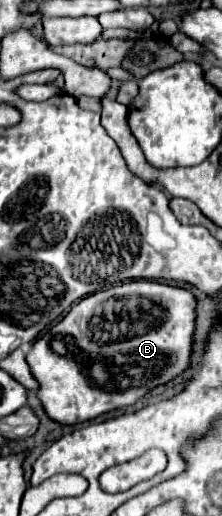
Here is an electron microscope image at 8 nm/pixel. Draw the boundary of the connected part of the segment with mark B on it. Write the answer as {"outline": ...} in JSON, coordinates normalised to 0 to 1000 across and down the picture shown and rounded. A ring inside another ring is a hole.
{"outline":[[[586,545],[486,564],[441,564],[315,599],[315,607],[189,649],[117,688],[144,727],[180,742],[171,773],[225,812],[342,824],[541,789],[586,789],[712,746],[766,742],[856,711],[883,638],[883,576],[865,564],[712,545]],[[550,684],[550,731],[486,723],[486,696]]]}

